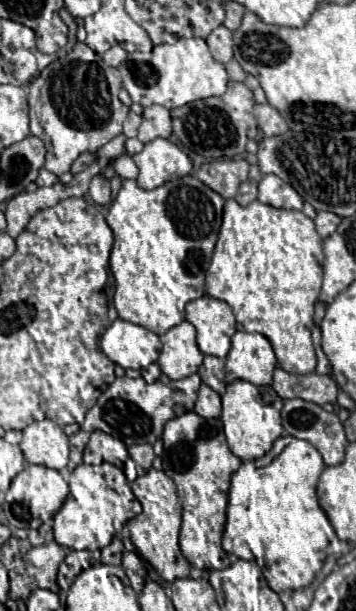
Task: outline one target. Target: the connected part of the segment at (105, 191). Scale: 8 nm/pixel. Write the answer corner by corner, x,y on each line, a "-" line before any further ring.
98,174
98,176
92,178
92,182
90,182
90,192
88,192
88,194
92,196
92,200
94,200
96,204
110,204
110,202
112,202
110,182
108,182
102,174

